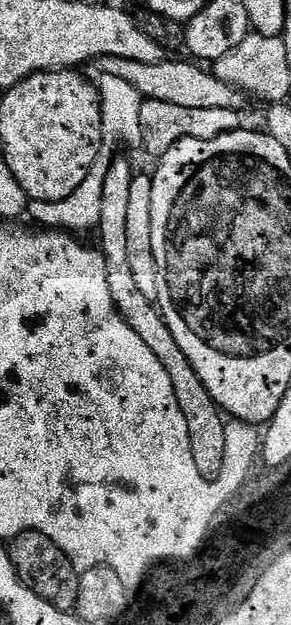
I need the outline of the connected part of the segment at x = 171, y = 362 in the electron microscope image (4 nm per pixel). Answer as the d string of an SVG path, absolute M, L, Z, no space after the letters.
M116 157L106 174L102 190L101 219L97 226L99 233L98 246L105 257L107 276L109 277L109 291L115 302L119 315L153 349L153 355L165 365L169 379L173 381L173 389L177 393L177 405L181 405L181 413L185 413L185 421L189 421L189 441L193 445L193 461L197 461L197 470L201 477L216 480L221 473L225 460L225 429L228 420L225 412L215 404L209 389L205 389L205 381L197 377L197 369L181 353L181 345L177 345L177 337L169 329L162 310L151 304L151 299L146 295L144 284L138 283L133 278L133 269L129 269L129 261L125 251L125 225L129 214L129 188L133 185L137 171L131 168L131 163L124 157Z

